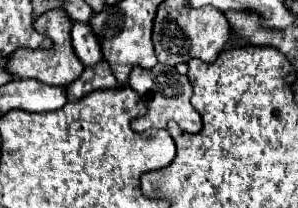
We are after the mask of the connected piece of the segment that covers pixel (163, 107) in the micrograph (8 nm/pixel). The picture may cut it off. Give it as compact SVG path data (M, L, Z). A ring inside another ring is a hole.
M157 63L153 69L143 69L135 67L129 75L129 87L139 93L139 97L147 105L147 115L139 117L131 123L133 131L145 131L145 129L167 129L167 121L177 121L179 127L187 133L197 133L201 131L201 115L193 109L191 105L191 83L187 75L179 75L175 67L161 65Z

